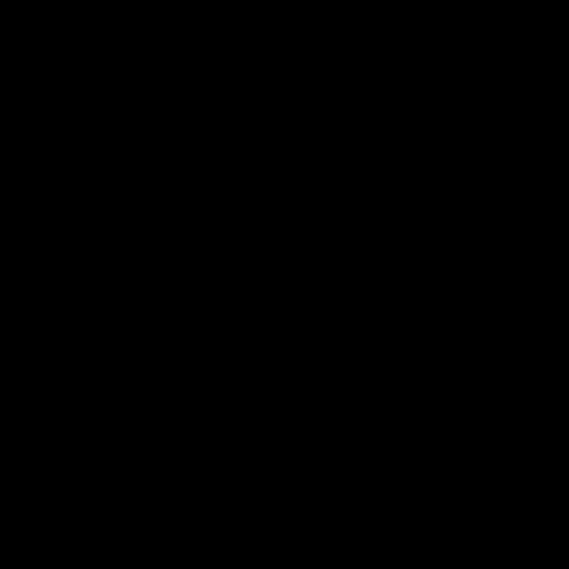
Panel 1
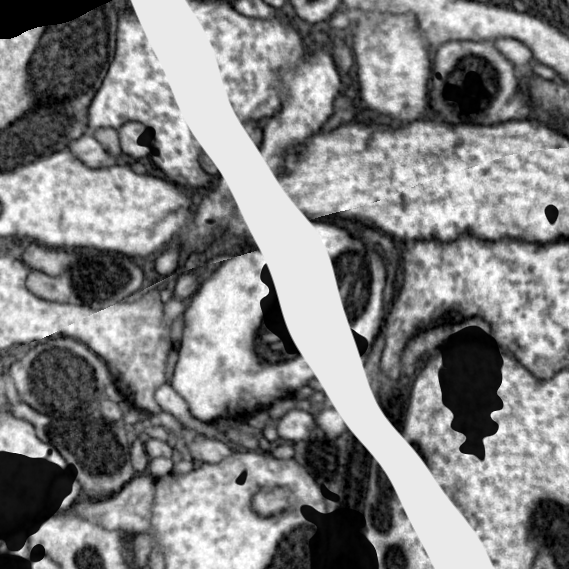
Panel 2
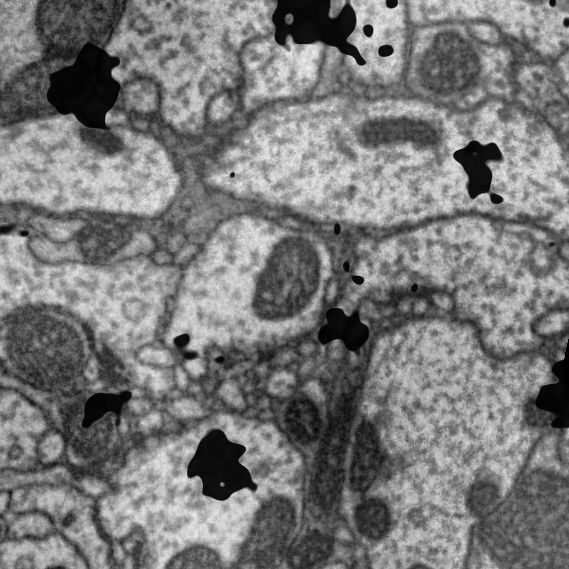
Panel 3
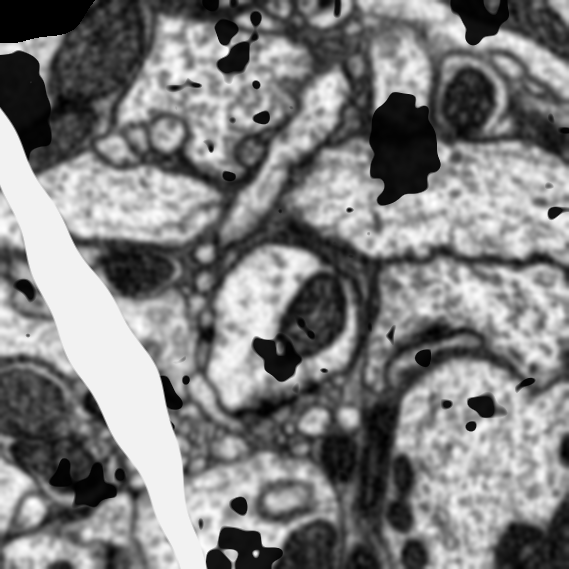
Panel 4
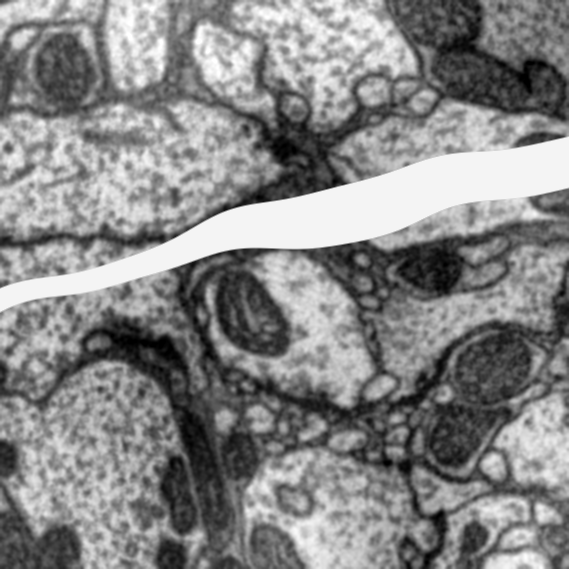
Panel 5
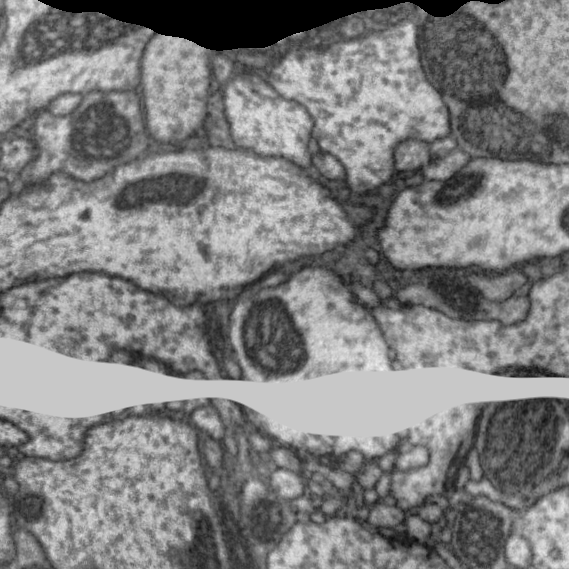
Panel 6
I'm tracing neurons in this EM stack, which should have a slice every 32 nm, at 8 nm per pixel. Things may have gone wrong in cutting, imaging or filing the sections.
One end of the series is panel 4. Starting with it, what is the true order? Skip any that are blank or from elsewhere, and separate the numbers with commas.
4, 2, 5, 3, 6

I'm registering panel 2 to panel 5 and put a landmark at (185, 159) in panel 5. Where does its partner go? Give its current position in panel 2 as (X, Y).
(362, 176)

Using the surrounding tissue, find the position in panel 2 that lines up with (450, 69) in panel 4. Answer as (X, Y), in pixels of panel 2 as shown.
(447, 57)

